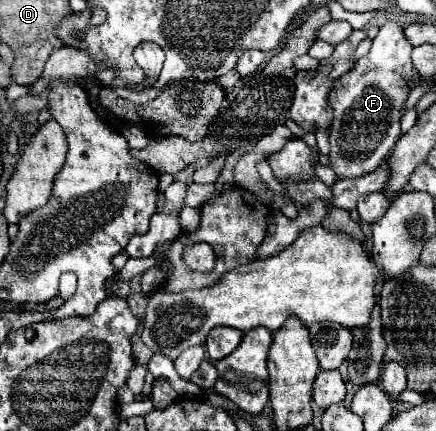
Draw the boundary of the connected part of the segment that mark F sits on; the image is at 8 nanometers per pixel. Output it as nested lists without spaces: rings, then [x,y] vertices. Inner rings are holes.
[[[389,19],[373,39],[371,51],[335,83],[335,91],[329,99],[329,105],[335,111],[329,129],[329,157],[339,179],[359,177],[377,169],[395,147],[401,135],[399,111],[409,97],[409,87],[419,81],[411,63],[411,49],[409,41],[405,41],[403,27]]]

